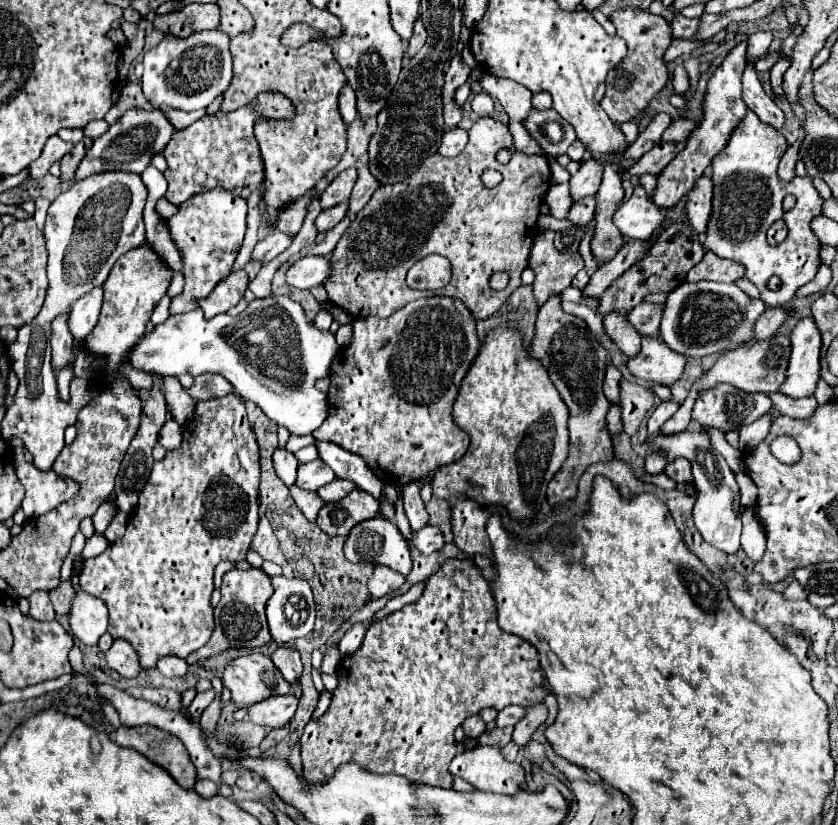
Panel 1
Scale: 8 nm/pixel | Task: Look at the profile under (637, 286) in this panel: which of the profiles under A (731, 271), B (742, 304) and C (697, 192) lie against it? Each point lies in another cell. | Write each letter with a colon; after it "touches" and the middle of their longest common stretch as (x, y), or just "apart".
A: touches (693, 265)
B: touches (676, 286)
C: touches (694, 228)

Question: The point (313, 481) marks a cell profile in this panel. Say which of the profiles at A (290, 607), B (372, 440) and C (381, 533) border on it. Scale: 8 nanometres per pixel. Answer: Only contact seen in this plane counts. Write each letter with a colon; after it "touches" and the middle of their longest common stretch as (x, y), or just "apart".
A: apart
B: apart
C: apart

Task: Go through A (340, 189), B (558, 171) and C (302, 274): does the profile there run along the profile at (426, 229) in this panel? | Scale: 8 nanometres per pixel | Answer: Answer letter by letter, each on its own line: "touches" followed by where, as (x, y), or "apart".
A: apart
B: touches (550, 171)
C: touches (330, 271)

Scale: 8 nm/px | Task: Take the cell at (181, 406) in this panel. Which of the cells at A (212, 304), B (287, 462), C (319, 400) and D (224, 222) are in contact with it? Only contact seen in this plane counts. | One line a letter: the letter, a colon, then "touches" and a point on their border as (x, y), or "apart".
A: apart
B: apart
C: touches (168, 375)
D: apart

